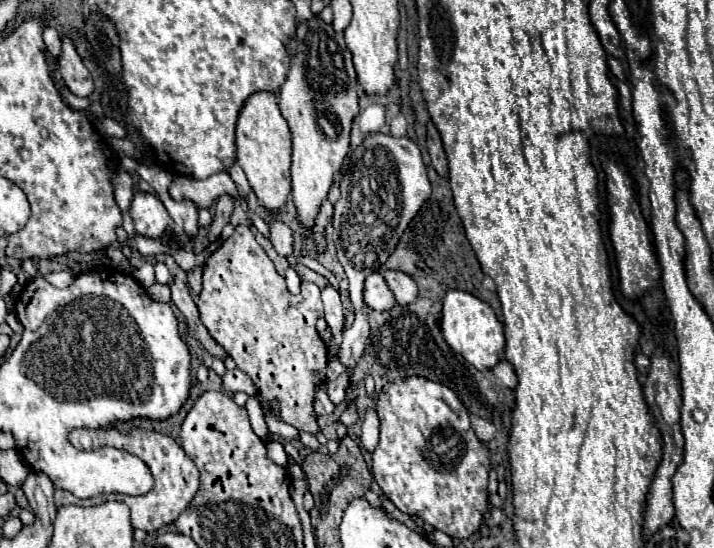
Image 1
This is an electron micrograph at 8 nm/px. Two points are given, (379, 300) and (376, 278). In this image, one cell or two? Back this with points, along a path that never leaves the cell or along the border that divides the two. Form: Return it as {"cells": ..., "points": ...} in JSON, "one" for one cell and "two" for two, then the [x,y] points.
{"cells":"one","points":[[370,288]]}

